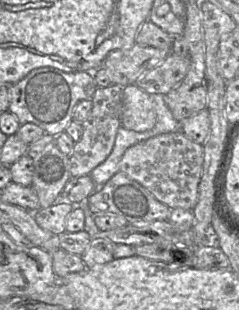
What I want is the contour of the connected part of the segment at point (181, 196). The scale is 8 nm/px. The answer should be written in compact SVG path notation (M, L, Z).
M178 131L161 134L129 147L122 156L119 170L169 208L193 210L198 202L203 161L202 145Z

